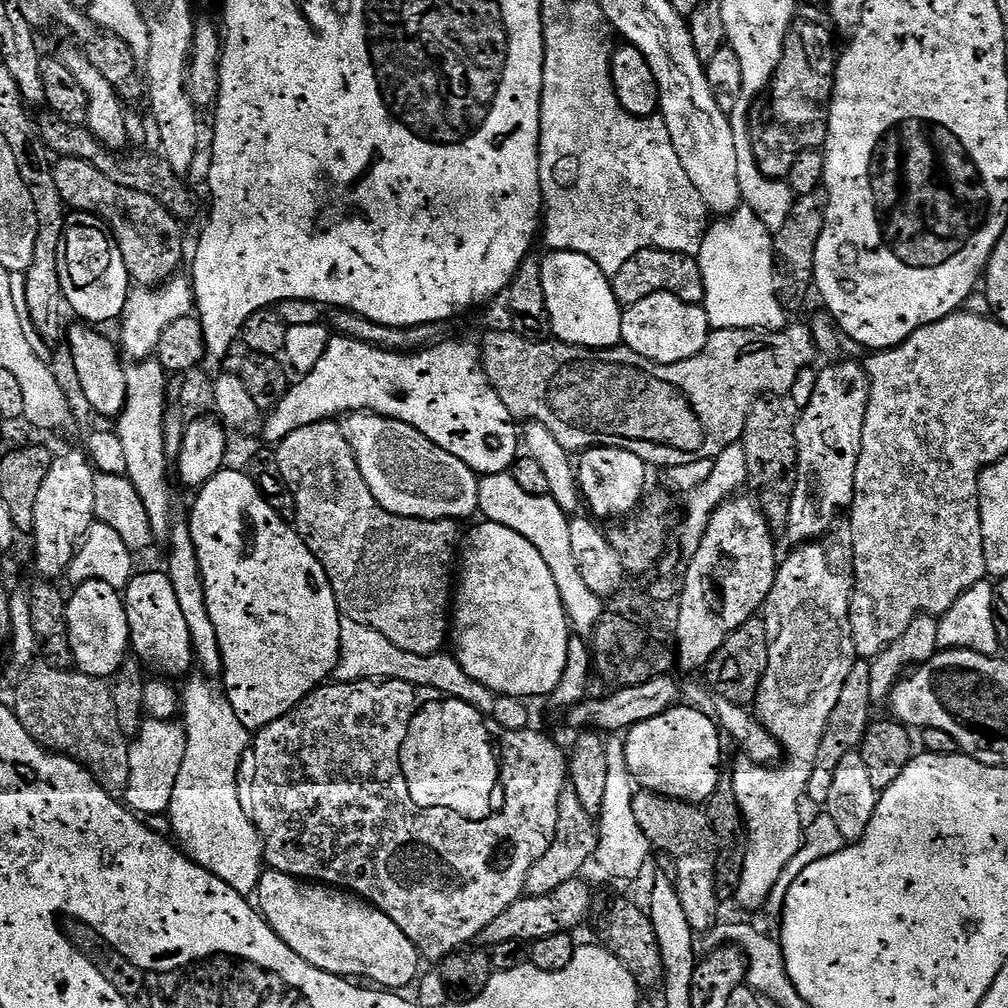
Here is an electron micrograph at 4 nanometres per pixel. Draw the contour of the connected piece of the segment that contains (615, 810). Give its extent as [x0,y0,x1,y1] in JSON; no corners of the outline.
[595,750,650,880]

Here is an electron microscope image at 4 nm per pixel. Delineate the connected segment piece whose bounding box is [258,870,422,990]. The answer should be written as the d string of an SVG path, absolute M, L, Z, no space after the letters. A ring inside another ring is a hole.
M271 870L260 875L259 896L259 911L278 938L318 970L359 978L384 990L404 990L400 988L417 983L422 972L420 951L394 922L390 922L390 918L386 918L386 914L382 914L382 910L367 900L347 890L297 880Z

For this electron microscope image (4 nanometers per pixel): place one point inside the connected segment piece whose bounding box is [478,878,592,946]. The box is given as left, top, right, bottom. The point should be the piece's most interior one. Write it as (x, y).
(531, 917)

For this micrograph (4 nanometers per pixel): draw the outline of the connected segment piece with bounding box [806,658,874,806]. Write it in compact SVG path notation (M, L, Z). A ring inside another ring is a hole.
M860 658L850 670L850 674L846 674L846 682L842 685L838 702L830 714L830 722L826 722L826 730L822 734L822 746L818 746L818 758L808 783L806 796L809 801L812 799L820 806L827 805L832 771L846 754L859 749L864 741L866 730L874 719L872 708L874 708L874 702L870 698L870 663L867 659Z

